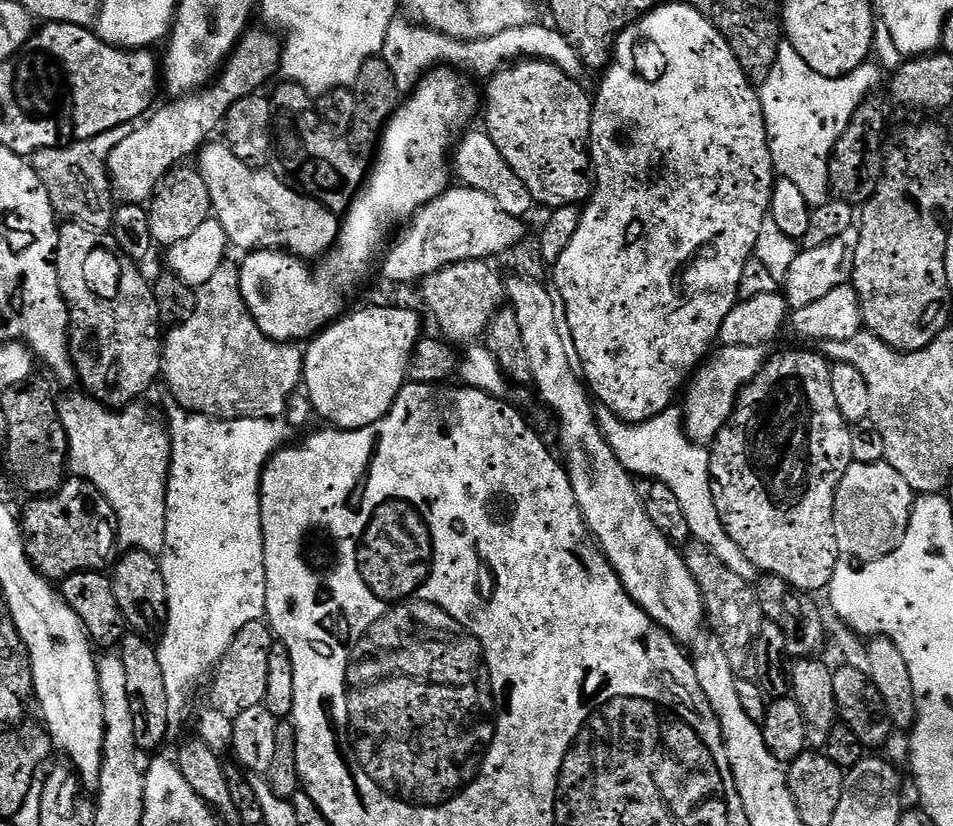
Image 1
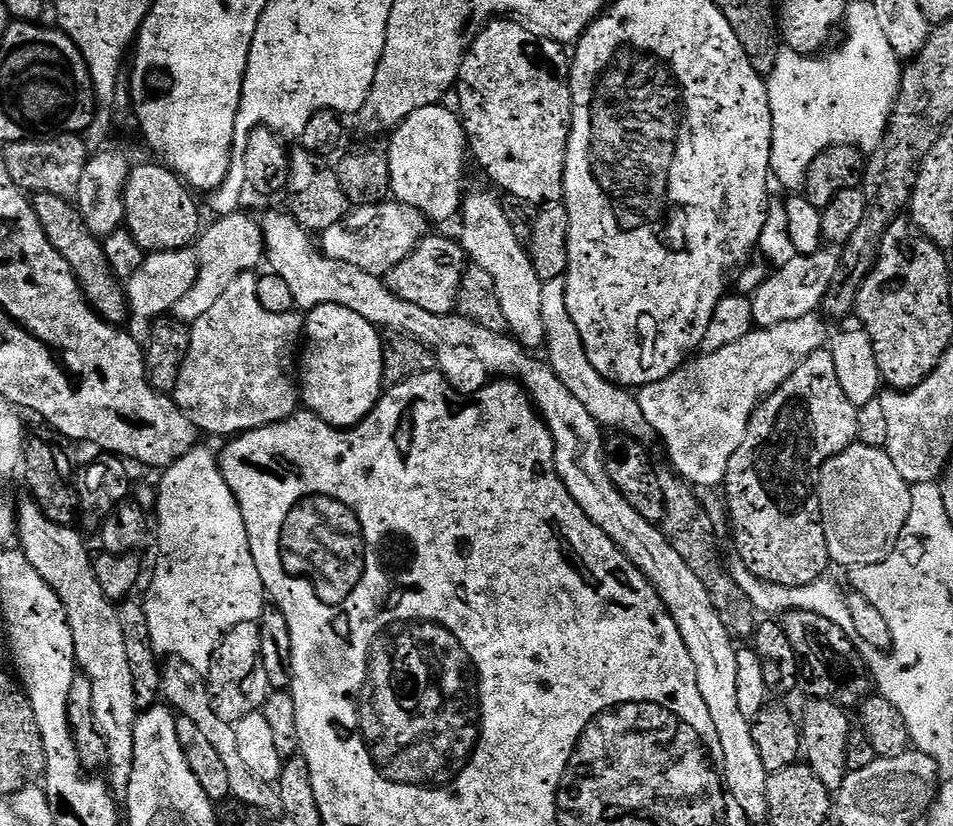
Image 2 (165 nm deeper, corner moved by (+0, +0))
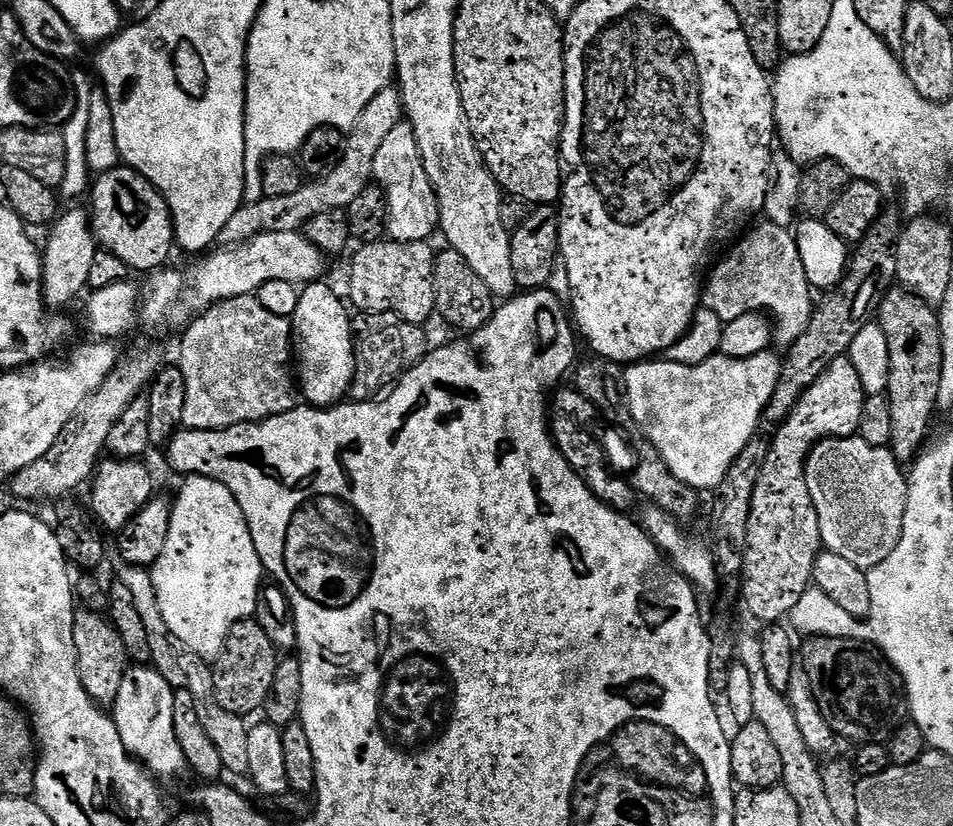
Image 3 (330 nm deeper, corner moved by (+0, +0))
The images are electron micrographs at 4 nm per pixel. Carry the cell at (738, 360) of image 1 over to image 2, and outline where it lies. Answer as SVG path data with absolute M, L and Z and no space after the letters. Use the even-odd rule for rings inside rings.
M813 314L794 322L756 328L746 338L717 352L697 355L665 380L639 389L644 417L653 433L664 439L672 459L671 467L697 489L719 489L726 478L730 458L734 458L734 450L746 438L756 408L810 354L821 351L829 343L827 323L823 315Z

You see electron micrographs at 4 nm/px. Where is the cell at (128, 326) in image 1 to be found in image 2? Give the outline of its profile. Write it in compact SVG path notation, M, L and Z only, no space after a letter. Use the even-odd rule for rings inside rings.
M45 192L35 193L31 197L31 202L38 222L44 227L46 238L52 243L54 250L58 250L58 254L66 258L92 309L108 323L123 325L125 323L123 320L129 319L130 316L125 285L110 270L110 262L106 262L104 245L86 226L79 207L63 196Z

